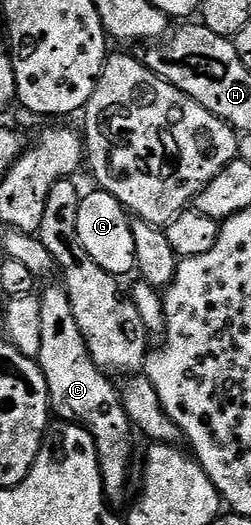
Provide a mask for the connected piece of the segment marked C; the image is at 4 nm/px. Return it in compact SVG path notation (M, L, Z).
M64 286L49 287L40 292L39 298L39 353L35 356L41 366L43 377L49 390L49 405L52 414L61 421L72 421L81 424L91 433L97 450L97 460L101 466L101 483L105 486L106 500L114 508L126 506L125 494L129 491L129 458L133 455L133 435L135 428L125 412L123 395L113 388L108 374L95 365L91 353L87 349L87 341L83 337L83 329L79 329L79 321L75 321L75 309L71 309L71 297L65 292Z

